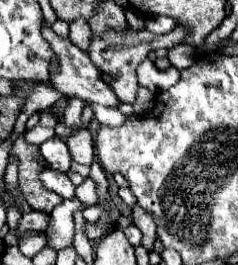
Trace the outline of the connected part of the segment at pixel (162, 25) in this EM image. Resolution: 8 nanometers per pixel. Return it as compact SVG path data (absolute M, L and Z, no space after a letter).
M166 16L151 17L145 21L146 29L156 35L166 34L173 30L175 26L175 21Z

